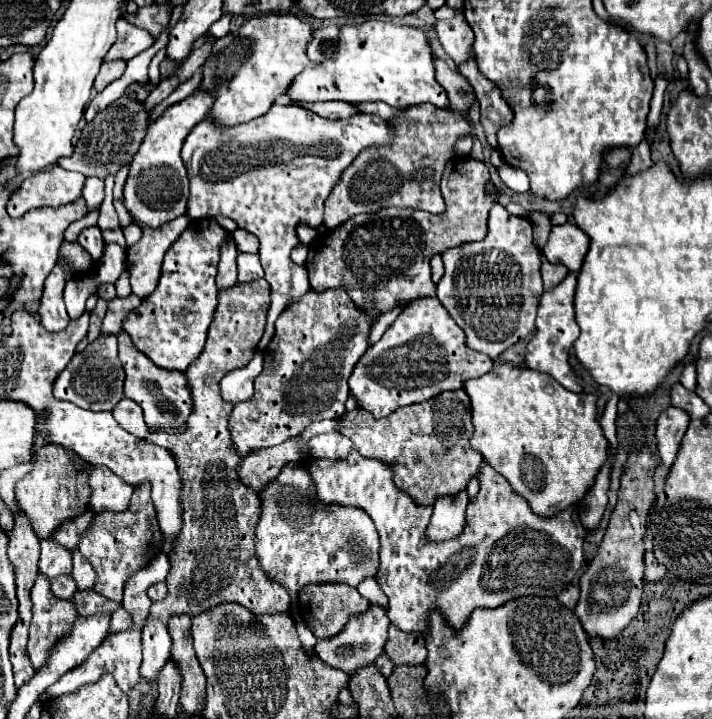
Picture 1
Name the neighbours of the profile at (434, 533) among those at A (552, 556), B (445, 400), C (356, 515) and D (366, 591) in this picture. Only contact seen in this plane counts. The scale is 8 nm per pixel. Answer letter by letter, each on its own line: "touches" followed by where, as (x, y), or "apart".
A: touches (448, 538)
B: touches (447, 494)
C: apart
D: apart

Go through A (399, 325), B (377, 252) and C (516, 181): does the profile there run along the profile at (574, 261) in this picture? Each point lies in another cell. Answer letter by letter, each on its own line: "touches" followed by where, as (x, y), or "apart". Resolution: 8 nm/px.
A: apart
B: apart
C: apart

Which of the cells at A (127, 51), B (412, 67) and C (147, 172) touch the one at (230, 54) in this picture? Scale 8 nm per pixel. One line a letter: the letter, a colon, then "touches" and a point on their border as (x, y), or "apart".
A: apart
B: touches (304, 68)
C: touches (211, 94)

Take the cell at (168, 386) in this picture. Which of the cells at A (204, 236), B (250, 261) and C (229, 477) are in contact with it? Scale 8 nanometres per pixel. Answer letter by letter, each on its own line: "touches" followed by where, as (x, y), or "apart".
A: touches (148, 356)
B: apart
C: touches (190, 397)

